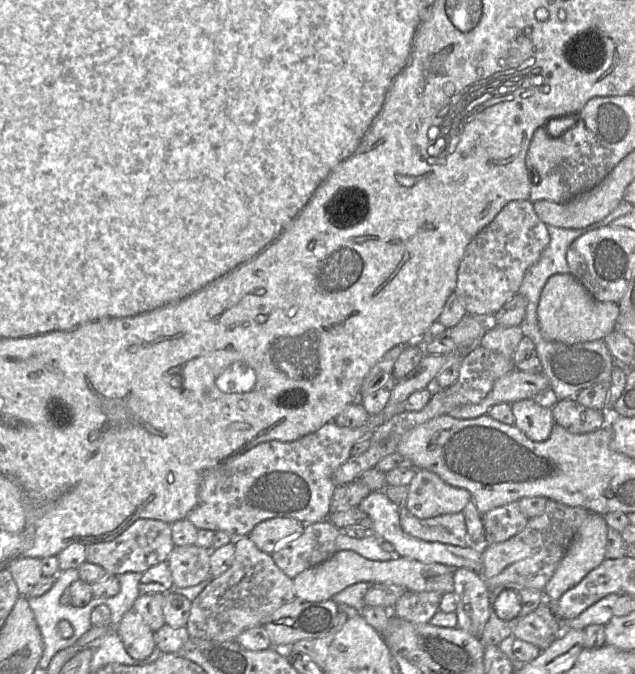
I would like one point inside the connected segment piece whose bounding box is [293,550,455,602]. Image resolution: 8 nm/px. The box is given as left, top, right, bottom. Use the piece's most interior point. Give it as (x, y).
(345, 568)

